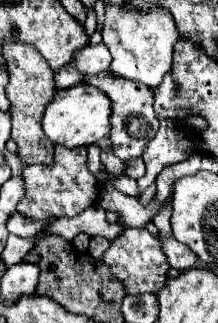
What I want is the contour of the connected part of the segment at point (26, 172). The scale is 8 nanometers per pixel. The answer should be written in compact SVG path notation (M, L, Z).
M55 146L55 164L43 166L33 164L23 168L21 178L25 182L25 196L21 198L17 212L27 216L29 220L45 220L45 218L61 218L61 216L77 216L85 208L93 206L99 192L97 178L87 168L87 148L61 148Z

